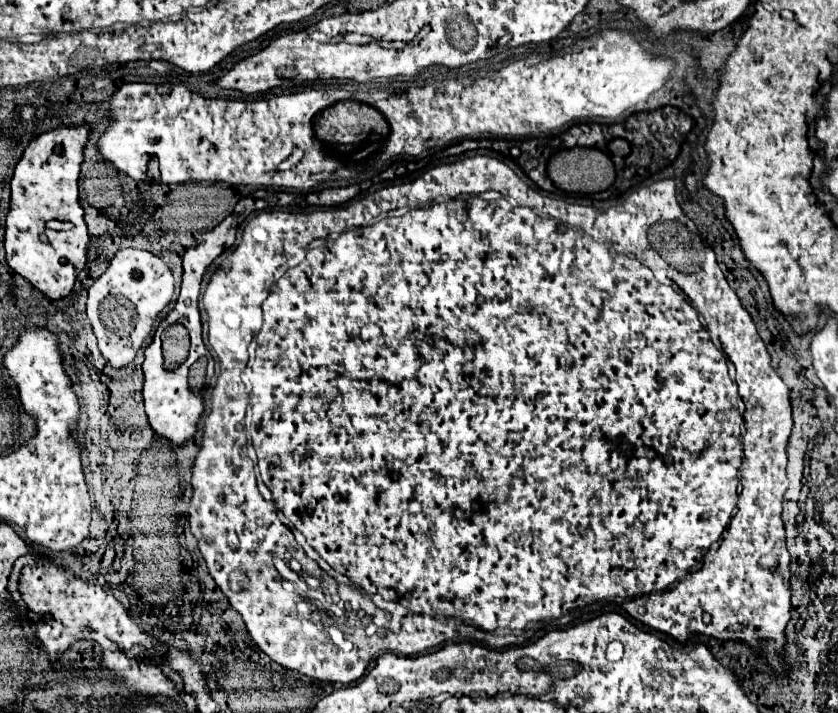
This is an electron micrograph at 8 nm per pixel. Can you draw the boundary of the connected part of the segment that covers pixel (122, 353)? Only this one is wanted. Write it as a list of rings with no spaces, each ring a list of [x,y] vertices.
[[[135,248],[115,254],[107,272],[89,288],[87,300],[87,316],[93,324],[99,350],[111,366],[121,368],[135,358],[143,340],[151,332],[157,314],[171,302],[173,290],[173,274],[159,256]]]

